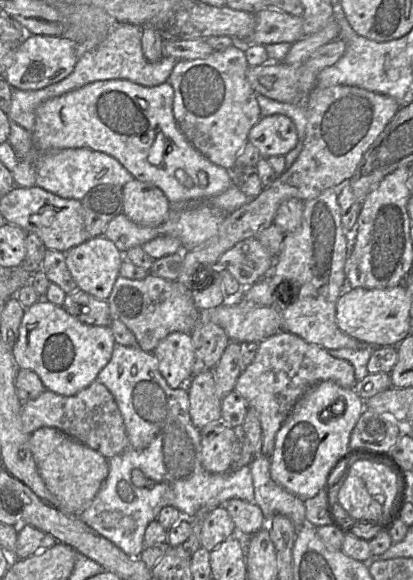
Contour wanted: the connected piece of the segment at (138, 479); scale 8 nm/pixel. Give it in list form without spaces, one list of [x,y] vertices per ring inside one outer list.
[[[116,343],[113,348],[112,356],[110,361],[105,367],[99,372],[97,380],[104,384],[107,389],[112,393],[115,401],[119,407],[121,415],[124,420],[126,433],[128,437],[128,446],[124,452],[116,455],[108,460],[109,470],[108,474],[100,487],[99,491],[95,495],[92,502],[85,507],[82,511],[78,512],[78,516],[81,521],[87,524],[89,527],[98,532],[101,536],[112,542],[115,546],[121,549],[126,555],[130,557],[139,557],[142,550],[144,549],[144,534],[148,524],[154,520],[157,520],[158,514],[161,509],[165,506],[175,507],[183,517],[191,519],[201,508],[215,508],[218,506],[225,506],[226,502],[230,499],[241,499],[249,503],[255,503],[262,510],[267,524],[273,516],[277,514],[288,517],[297,528],[300,528],[307,524],[306,521],[306,508],[304,500],[299,498],[297,495],[287,491],[283,487],[276,484],[270,474],[270,458],[259,454],[254,457],[249,466],[243,466],[238,470],[232,470],[225,473],[209,473],[201,464],[201,432],[192,422],[190,417],[190,400],[187,386],[180,386],[178,388],[172,388],[168,385],[165,378],[159,371],[159,363],[153,352],[143,351],[138,345],[137,346],[125,346]]]

